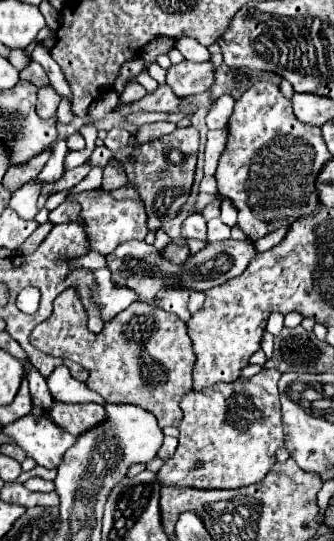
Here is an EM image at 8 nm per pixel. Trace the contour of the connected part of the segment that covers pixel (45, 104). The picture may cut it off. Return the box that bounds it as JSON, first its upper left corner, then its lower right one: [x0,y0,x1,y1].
[36,86,60,120]

